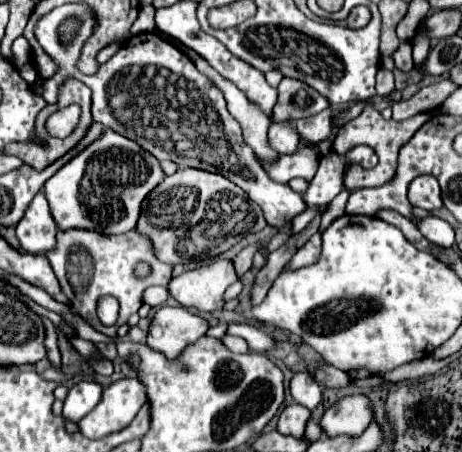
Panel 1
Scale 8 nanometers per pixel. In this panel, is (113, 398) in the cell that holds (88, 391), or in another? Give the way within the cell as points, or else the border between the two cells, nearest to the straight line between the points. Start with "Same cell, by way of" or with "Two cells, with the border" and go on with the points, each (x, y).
Two cells, with the border (78, 424), (98, 405), (103, 397), (103, 389)

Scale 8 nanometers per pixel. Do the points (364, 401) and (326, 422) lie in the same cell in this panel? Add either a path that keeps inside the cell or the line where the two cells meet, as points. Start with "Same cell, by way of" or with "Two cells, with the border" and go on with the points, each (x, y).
Same cell, by way of (328, 422)

